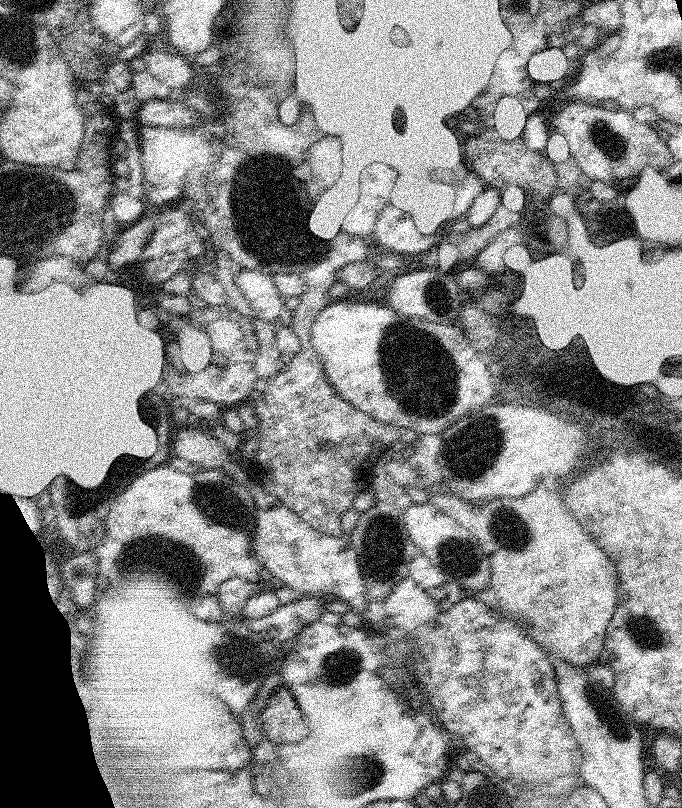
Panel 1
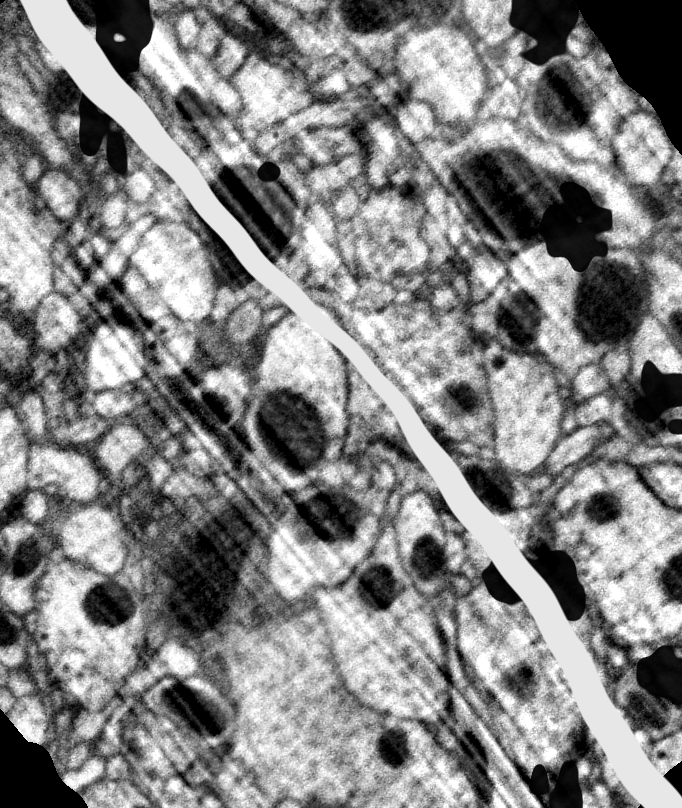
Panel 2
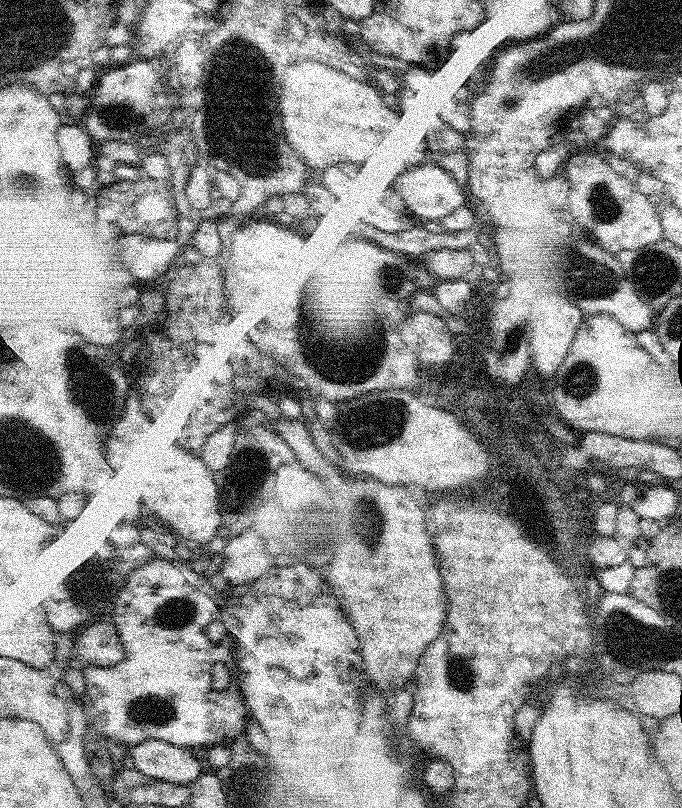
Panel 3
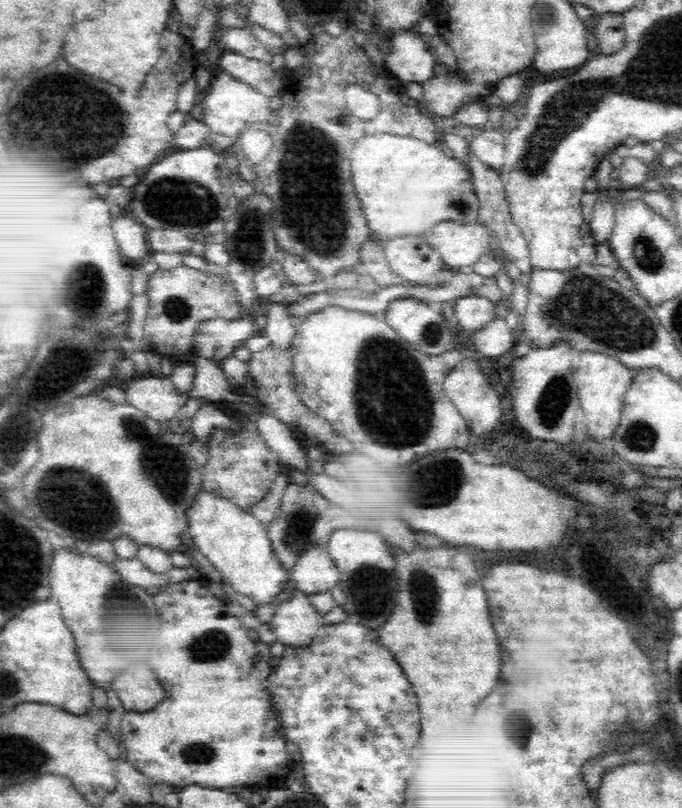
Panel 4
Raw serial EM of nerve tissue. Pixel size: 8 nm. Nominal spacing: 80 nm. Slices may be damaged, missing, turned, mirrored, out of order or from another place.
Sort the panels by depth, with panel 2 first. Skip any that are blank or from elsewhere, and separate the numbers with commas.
2, 1, 3, 4

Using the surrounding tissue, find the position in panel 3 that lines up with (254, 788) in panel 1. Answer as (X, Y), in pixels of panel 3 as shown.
(51, 685)

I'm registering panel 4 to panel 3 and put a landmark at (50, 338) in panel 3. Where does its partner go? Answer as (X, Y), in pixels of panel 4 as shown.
(112, 413)

